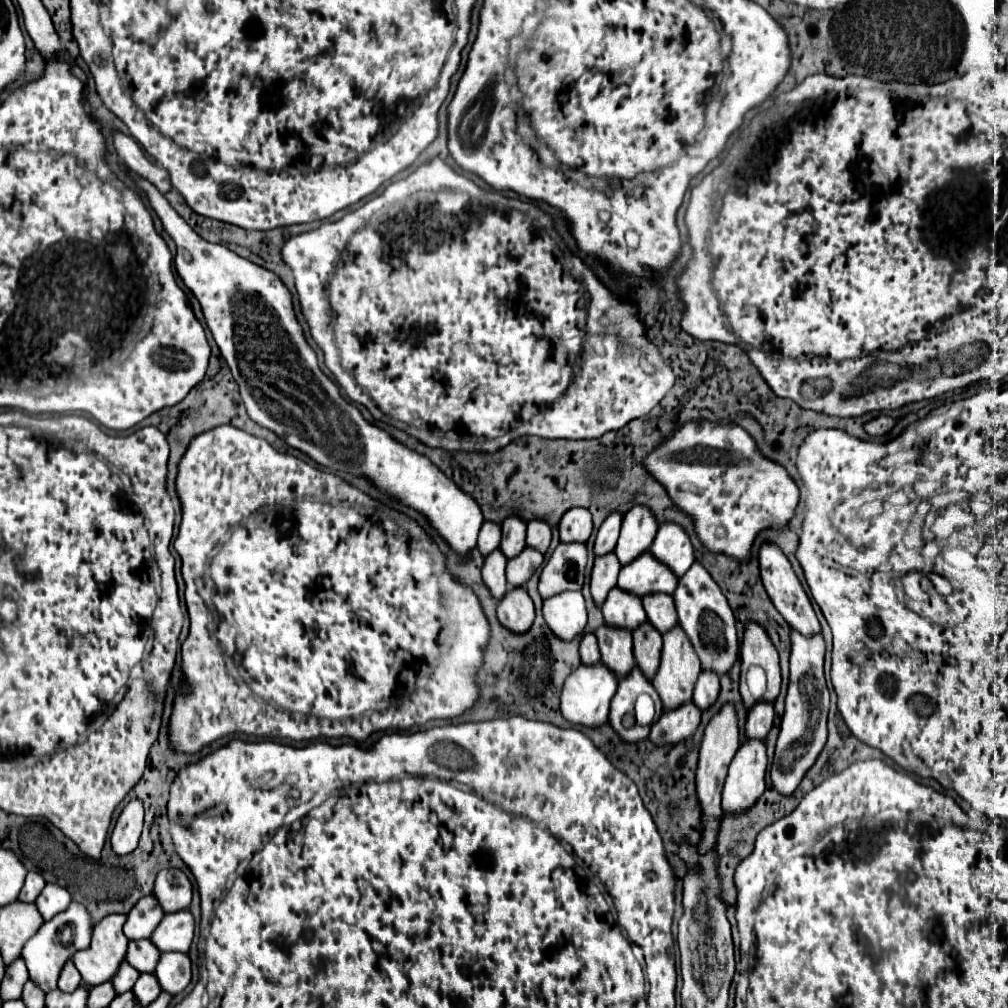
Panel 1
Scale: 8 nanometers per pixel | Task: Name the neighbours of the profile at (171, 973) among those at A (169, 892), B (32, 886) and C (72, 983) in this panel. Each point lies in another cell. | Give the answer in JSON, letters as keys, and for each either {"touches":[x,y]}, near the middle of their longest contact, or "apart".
{"A":"apart","B":"apart","C":"apart"}

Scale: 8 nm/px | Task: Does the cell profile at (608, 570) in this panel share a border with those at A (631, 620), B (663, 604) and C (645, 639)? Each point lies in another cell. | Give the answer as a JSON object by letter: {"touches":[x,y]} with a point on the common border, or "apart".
{"A":{"touches":[607,594]},"B":"apart","C":"apart"}

